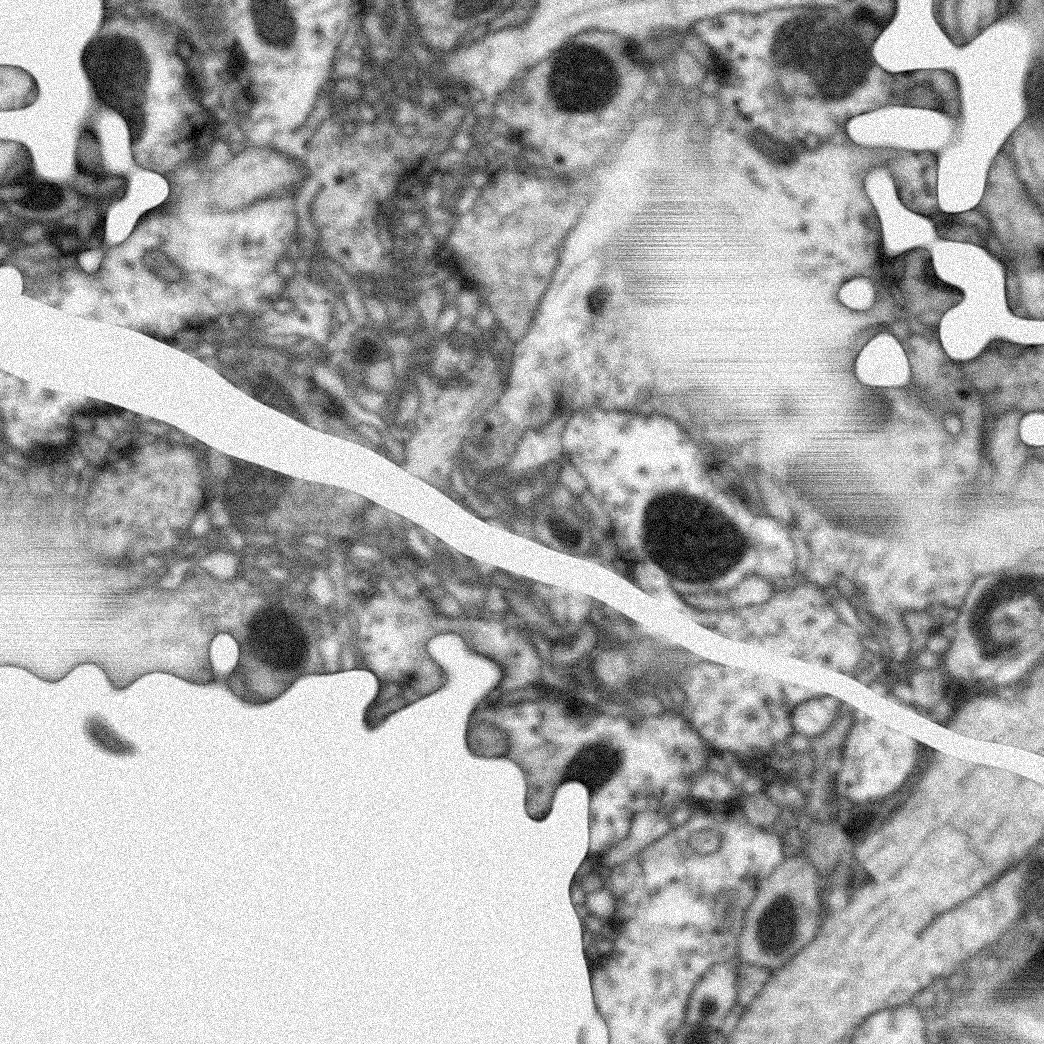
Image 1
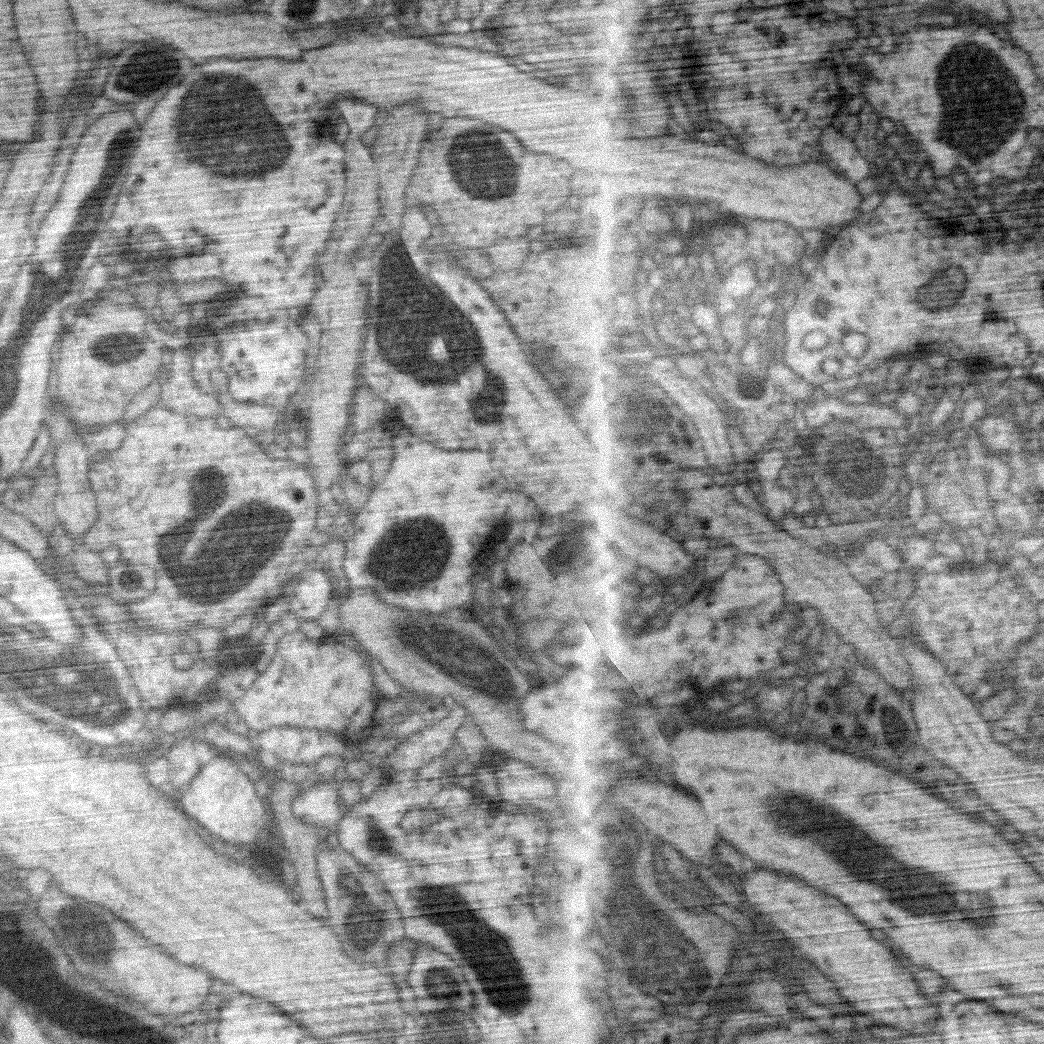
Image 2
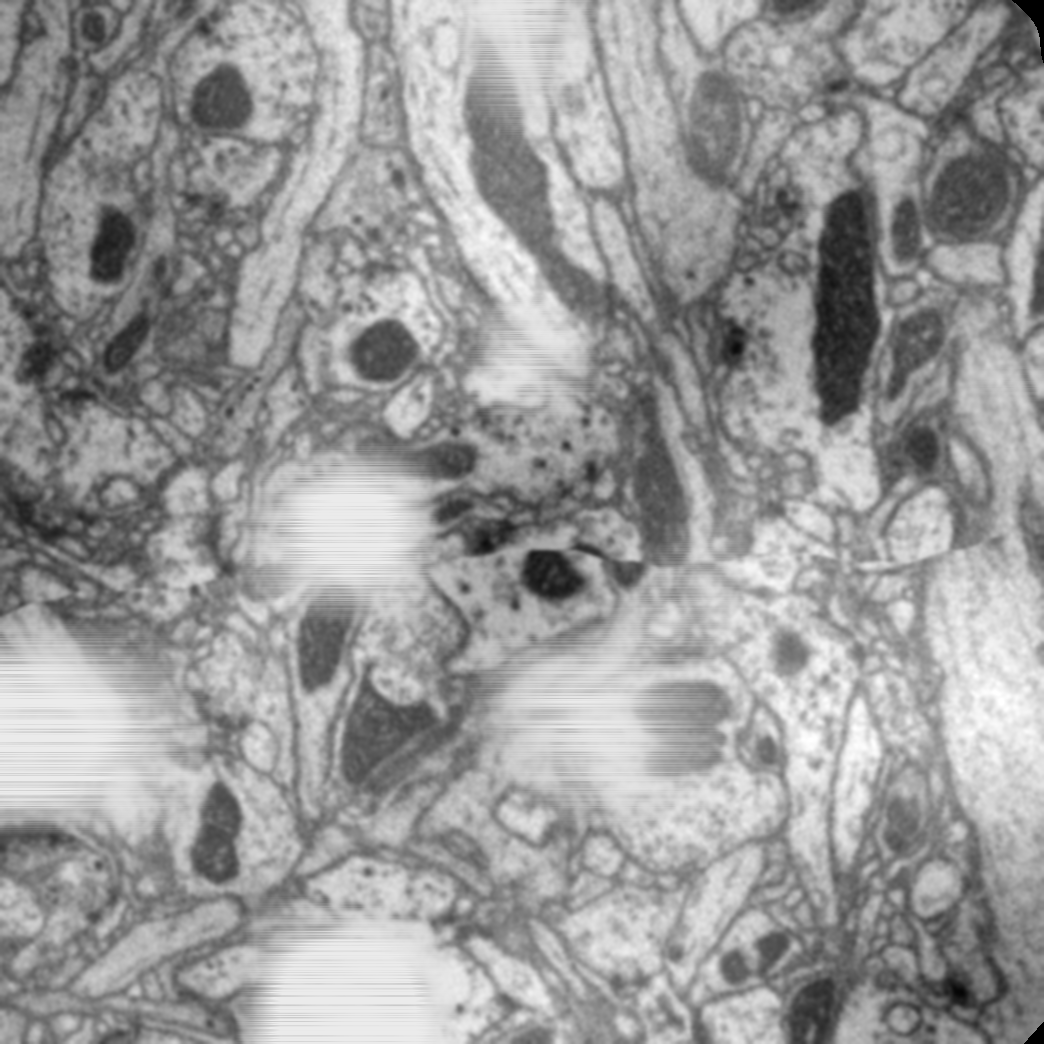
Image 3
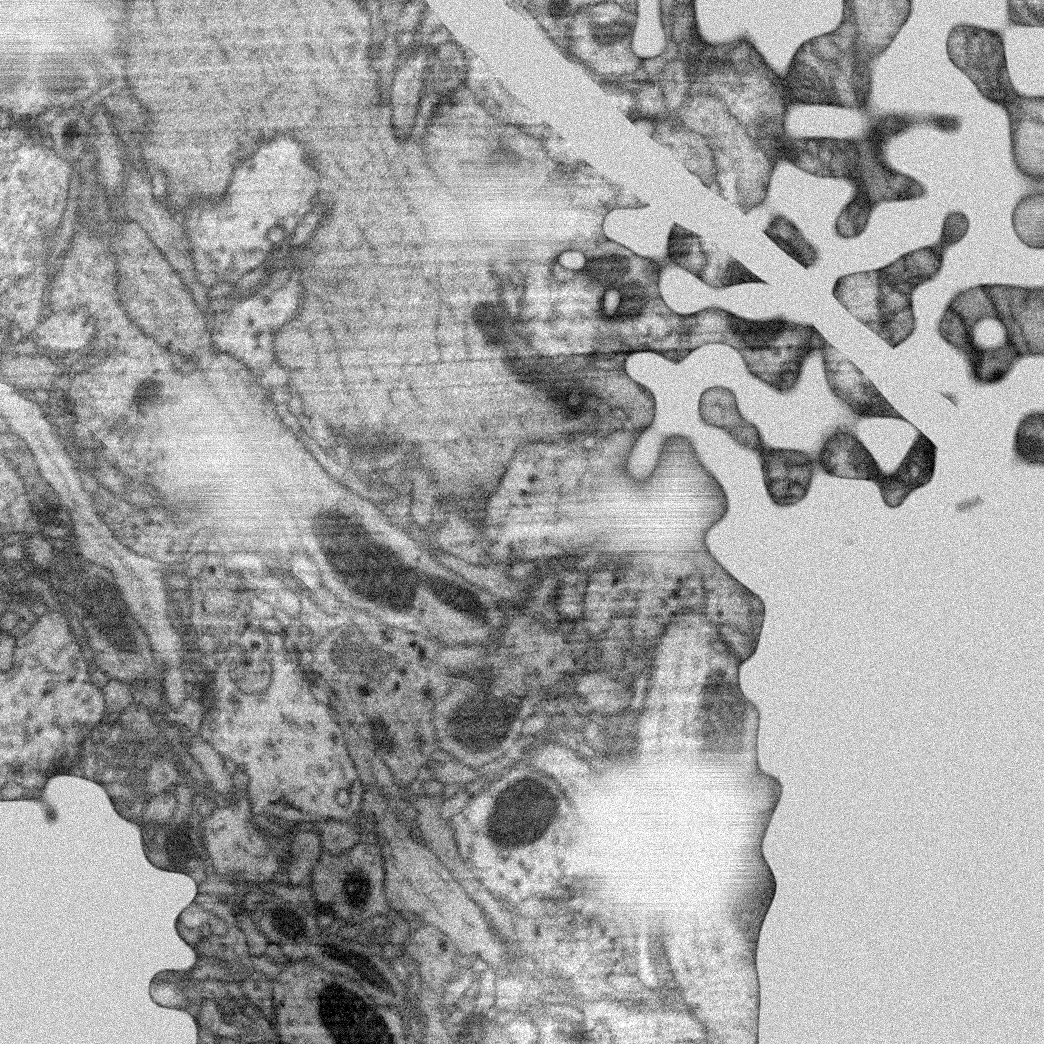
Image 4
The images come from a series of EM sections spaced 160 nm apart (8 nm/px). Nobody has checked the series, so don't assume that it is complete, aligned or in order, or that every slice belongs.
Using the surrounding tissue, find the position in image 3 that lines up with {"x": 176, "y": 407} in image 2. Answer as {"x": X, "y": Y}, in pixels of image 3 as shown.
{"x": 617, "y": 844}

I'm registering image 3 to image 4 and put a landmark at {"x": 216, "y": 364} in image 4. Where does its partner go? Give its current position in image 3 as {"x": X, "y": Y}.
{"x": 298, "y": 871}

